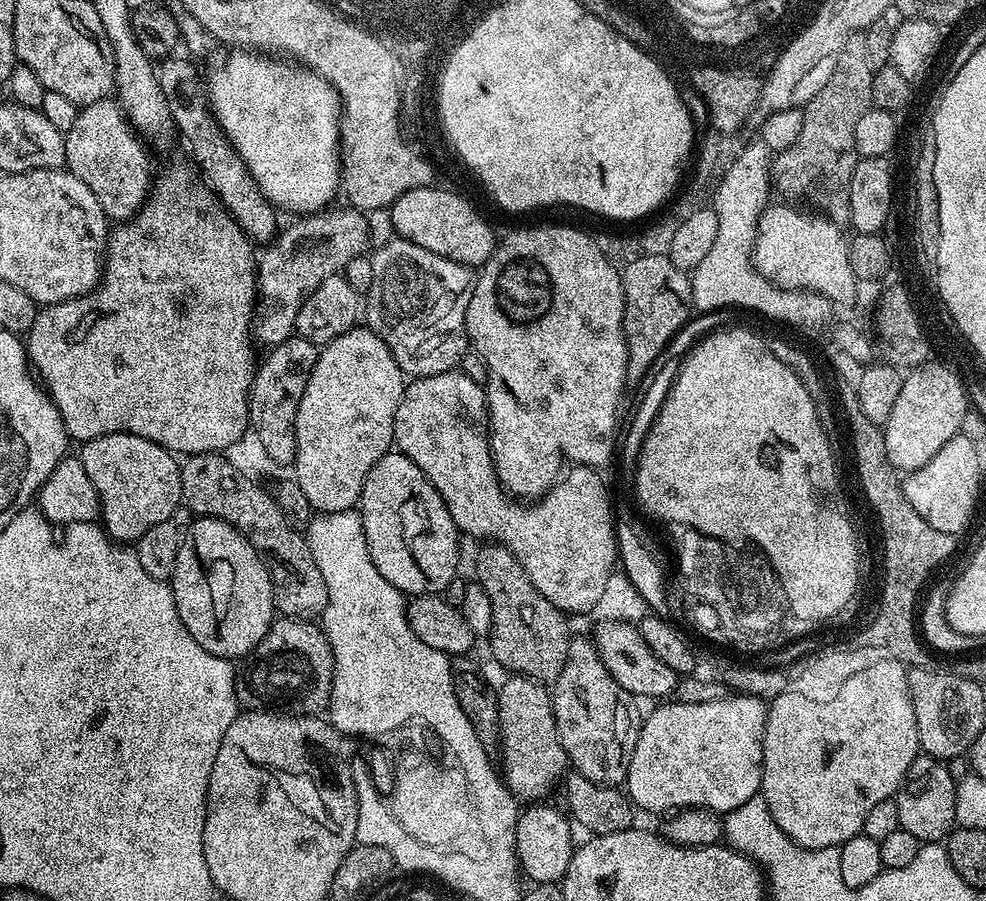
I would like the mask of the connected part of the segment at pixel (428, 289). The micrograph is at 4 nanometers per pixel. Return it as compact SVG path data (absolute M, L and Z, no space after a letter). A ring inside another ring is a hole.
M392 238L389 244L382 245L376 253L374 252L370 256L372 285L366 293L367 327L384 340L390 354L396 359L397 366L404 371L405 377L437 376L453 371L470 348L468 328L464 319L474 287L473 269L450 258L442 258L403 238Z

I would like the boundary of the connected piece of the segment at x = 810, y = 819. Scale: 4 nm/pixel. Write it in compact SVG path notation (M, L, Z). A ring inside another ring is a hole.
M880 664L880 668L860 672L860 676L856 676L856 680L852 680L852 684L848 684L848 688L844 688L844 692L840 692L832 704L812 704L812 700L800 700L800 696L783 693L767 705L764 718L764 773L760 779L760 792L768 803L774 822L795 844L801 844L803 848L839 848L850 838L863 833L866 814L870 814L870 809L878 806L878 802L895 797L920 751L920 735L914 718L906 668L896 668L896 664Z

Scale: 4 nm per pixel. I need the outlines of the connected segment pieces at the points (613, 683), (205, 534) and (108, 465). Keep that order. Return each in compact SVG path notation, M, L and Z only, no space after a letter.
M569 639L568 661L562 666L562 674L551 685L550 695L558 738L569 765L590 778L590 782L623 785L628 779L628 763L636 739L640 736L641 721L638 716L636 720L637 701L612 677L591 639Z
M202 516L188 525L188 533L178 550L178 562L170 581L178 618L190 630L194 642L210 654L223 660L239 661L239 656L251 657L272 626L276 601L272 595L272 576L261 553L234 526L218 516Z
M108 432L83 441L81 448L78 458L100 495L102 527L113 540L138 541L150 526L158 526L181 507L181 465L169 449L133 432Z

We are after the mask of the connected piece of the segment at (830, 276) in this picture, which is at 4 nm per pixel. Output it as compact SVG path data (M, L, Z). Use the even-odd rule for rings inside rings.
M788 202L780 203L784 204L773 203L765 207L760 216L753 249L757 272L787 289L808 289L809 292L847 301L856 276L851 272L849 241L844 240L839 226L831 224L827 215Z

